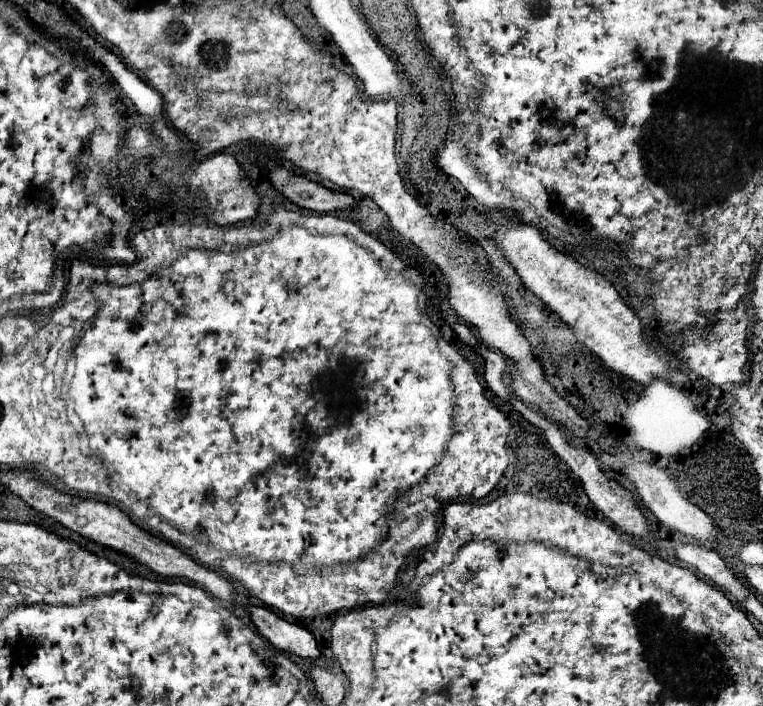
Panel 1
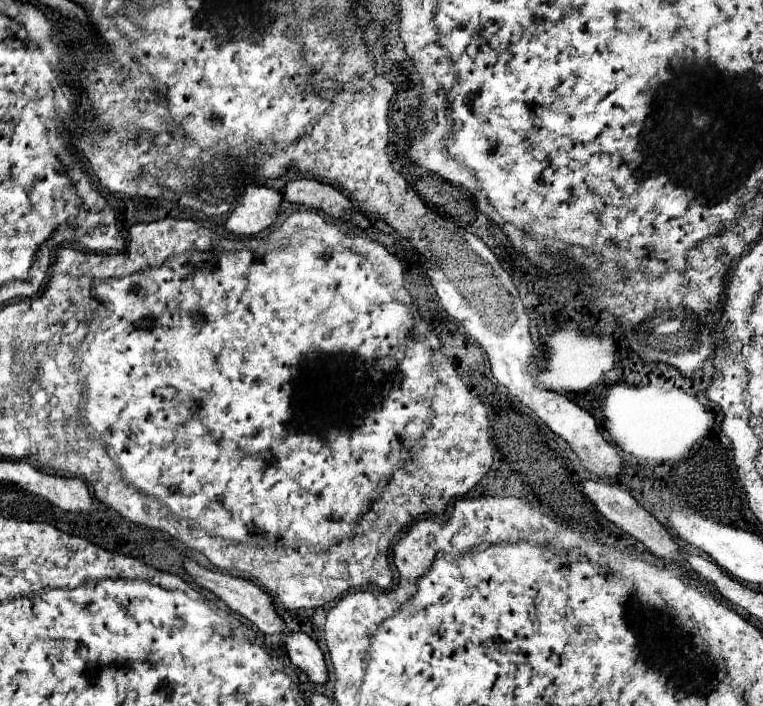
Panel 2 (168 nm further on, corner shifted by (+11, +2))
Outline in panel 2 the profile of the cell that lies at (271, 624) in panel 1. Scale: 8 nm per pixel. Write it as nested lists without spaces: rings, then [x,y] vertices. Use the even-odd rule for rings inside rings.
[[[291,634],[287,638],[287,652],[291,662],[303,670],[313,684],[325,684],[329,670],[325,664],[325,656],[319,650],[317,642],[305,634]]]

